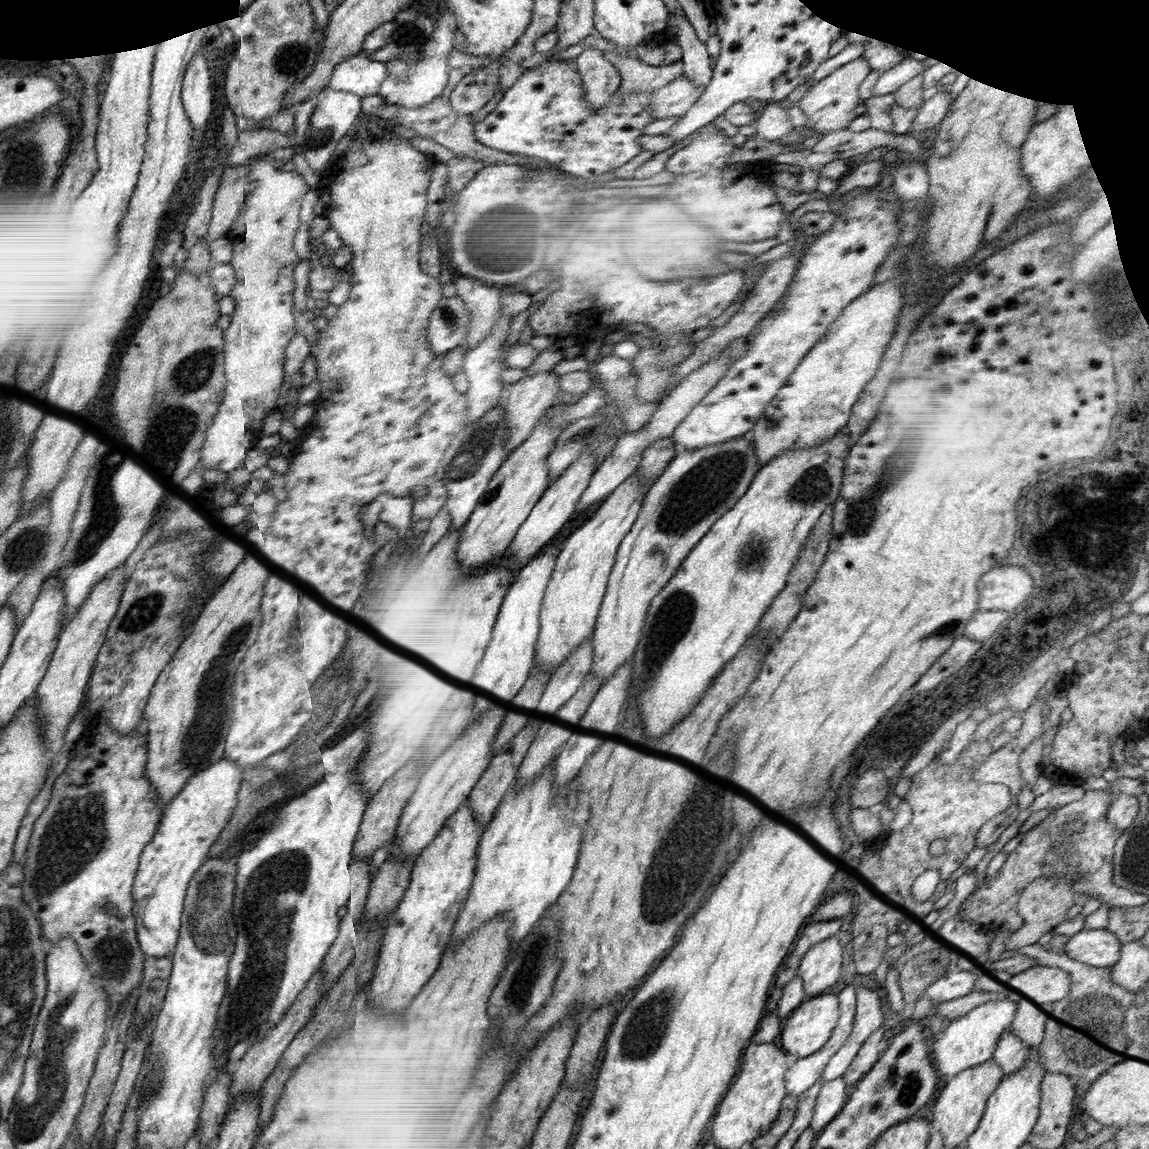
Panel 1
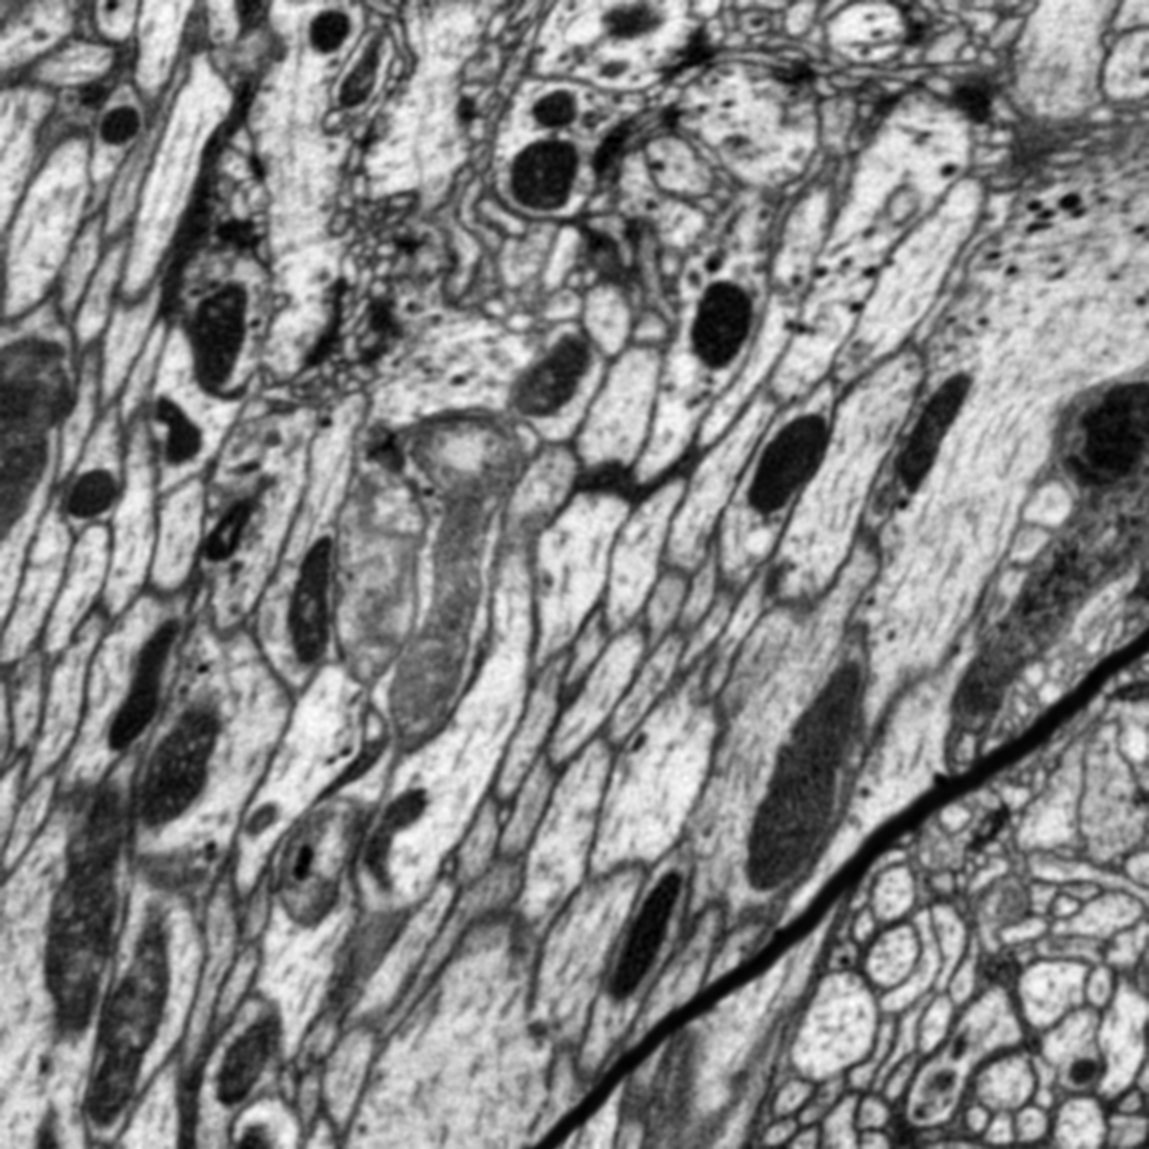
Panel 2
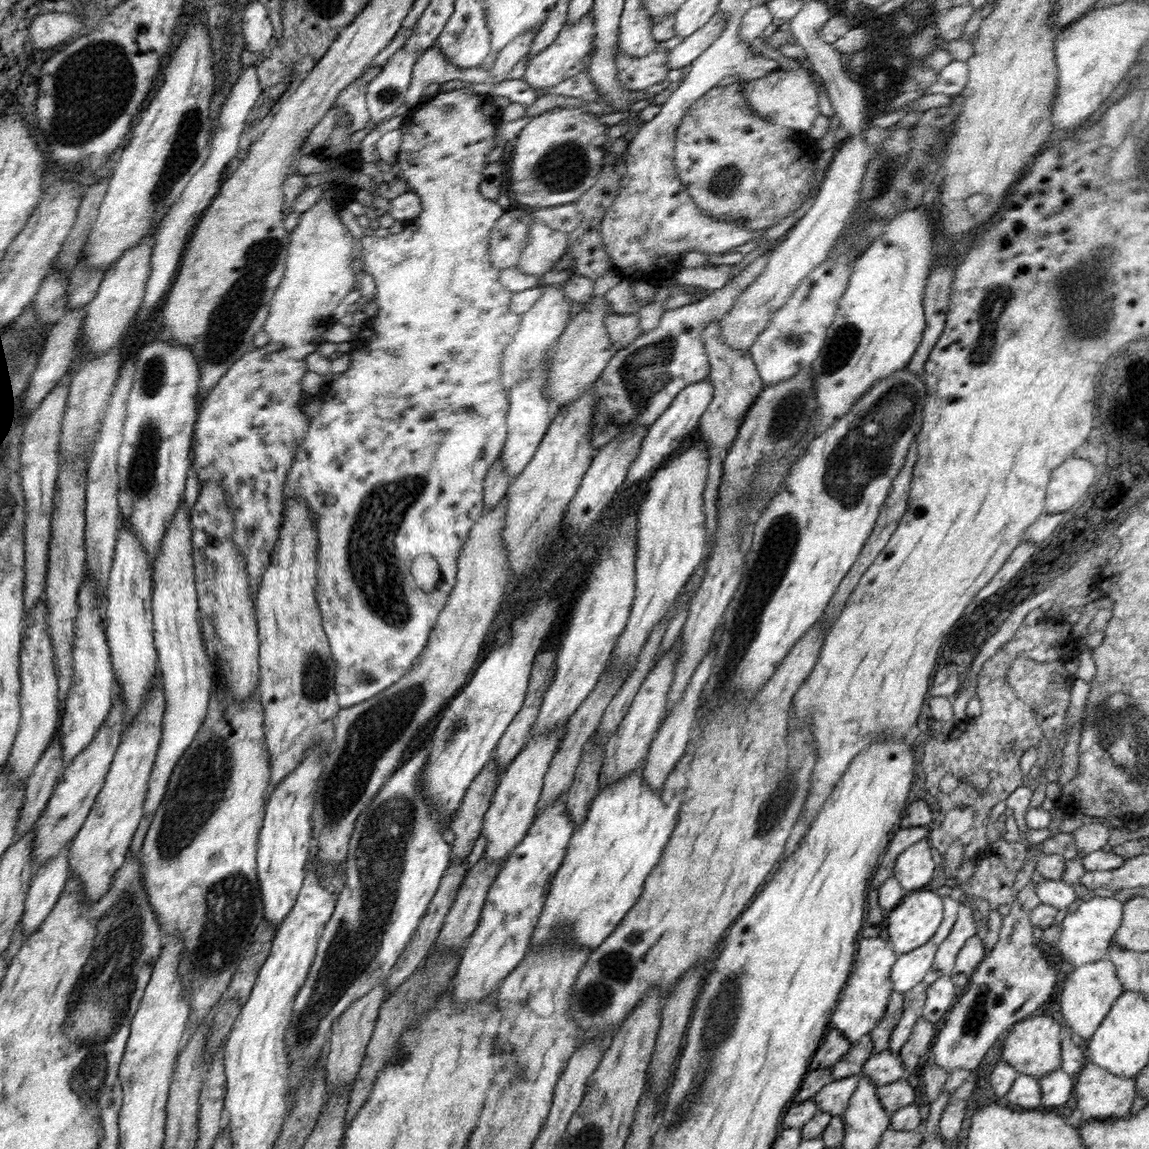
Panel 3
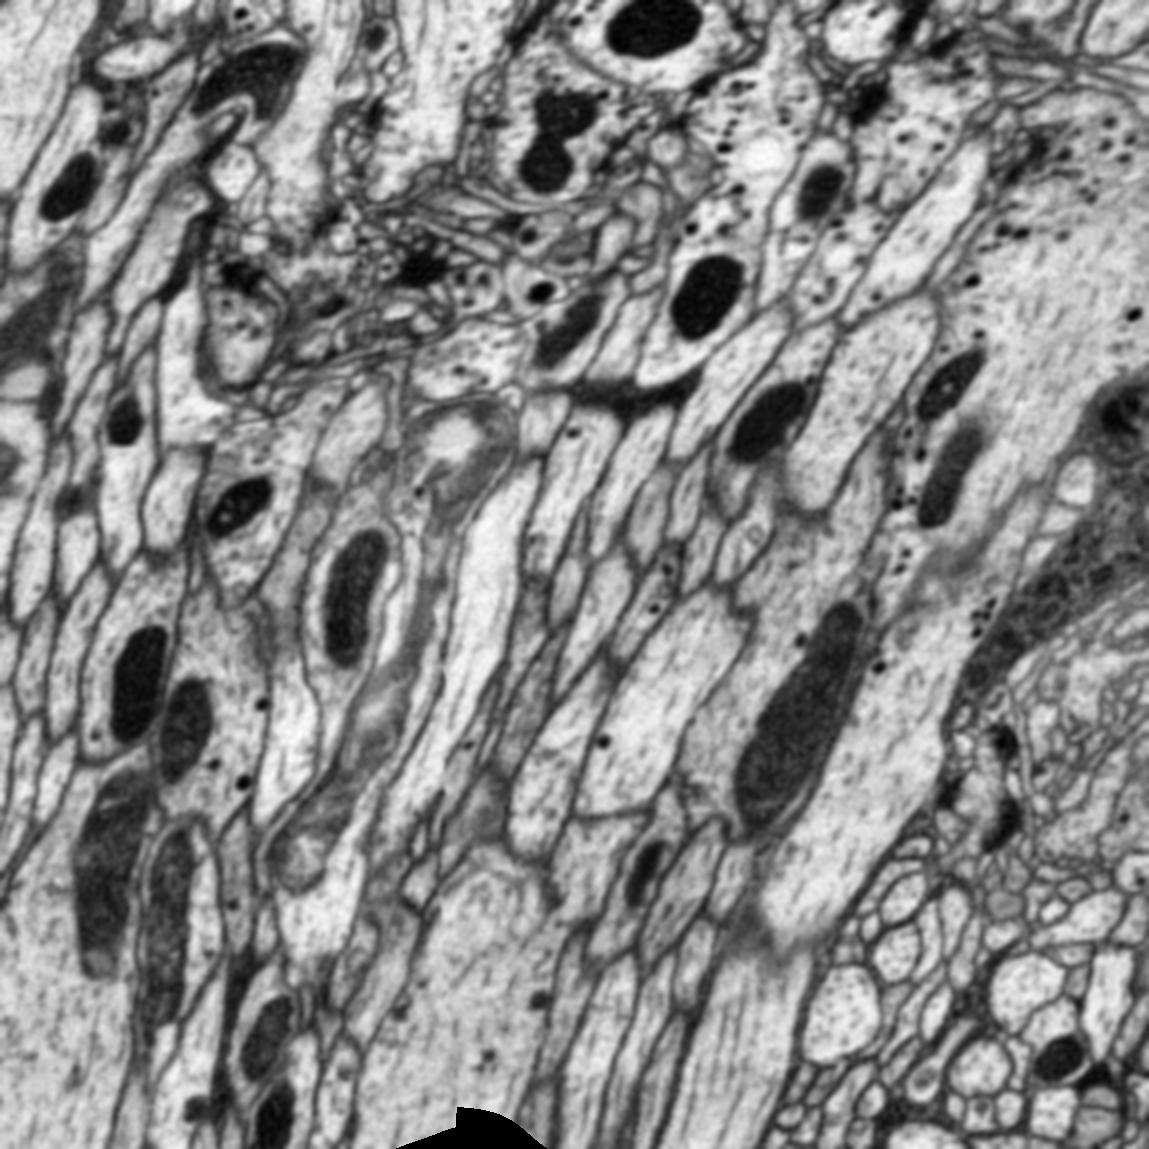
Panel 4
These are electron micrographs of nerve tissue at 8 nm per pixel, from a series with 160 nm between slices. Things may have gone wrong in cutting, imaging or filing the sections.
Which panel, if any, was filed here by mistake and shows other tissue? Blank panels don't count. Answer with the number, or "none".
none

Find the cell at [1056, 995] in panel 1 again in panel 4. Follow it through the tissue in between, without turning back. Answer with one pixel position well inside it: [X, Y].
[1091, 920]

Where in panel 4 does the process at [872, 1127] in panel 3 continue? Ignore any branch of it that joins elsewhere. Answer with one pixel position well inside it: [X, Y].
[839, 1109]

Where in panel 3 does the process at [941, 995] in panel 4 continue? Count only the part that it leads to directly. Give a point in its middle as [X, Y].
[941, 996]

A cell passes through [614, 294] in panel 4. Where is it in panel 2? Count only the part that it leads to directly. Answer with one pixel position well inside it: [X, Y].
[551, 400]

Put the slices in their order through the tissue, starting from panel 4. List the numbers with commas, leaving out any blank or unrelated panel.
4, 2, 1, 3

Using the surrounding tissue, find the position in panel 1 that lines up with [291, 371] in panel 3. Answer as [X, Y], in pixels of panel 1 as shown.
[223, 512]

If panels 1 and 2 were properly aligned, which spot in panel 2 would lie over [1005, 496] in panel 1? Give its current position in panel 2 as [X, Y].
[1042, 414]

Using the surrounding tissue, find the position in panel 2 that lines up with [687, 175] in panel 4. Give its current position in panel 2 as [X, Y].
[682, 180]

